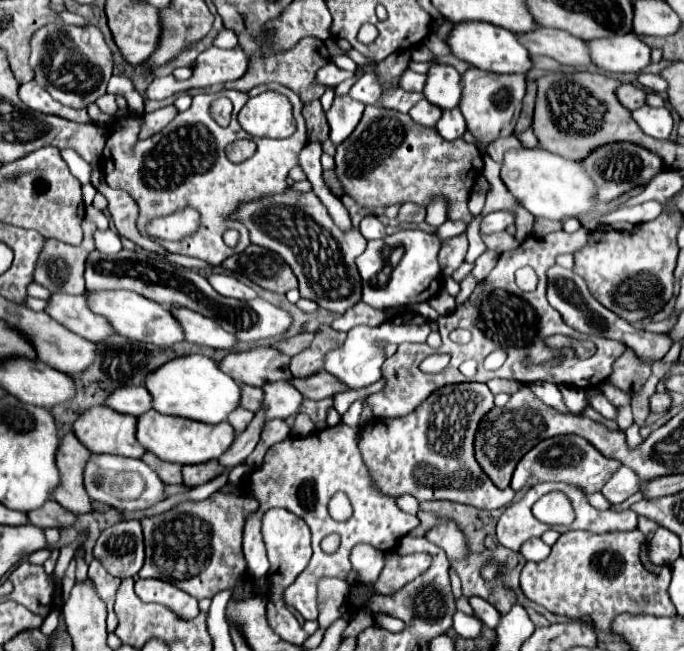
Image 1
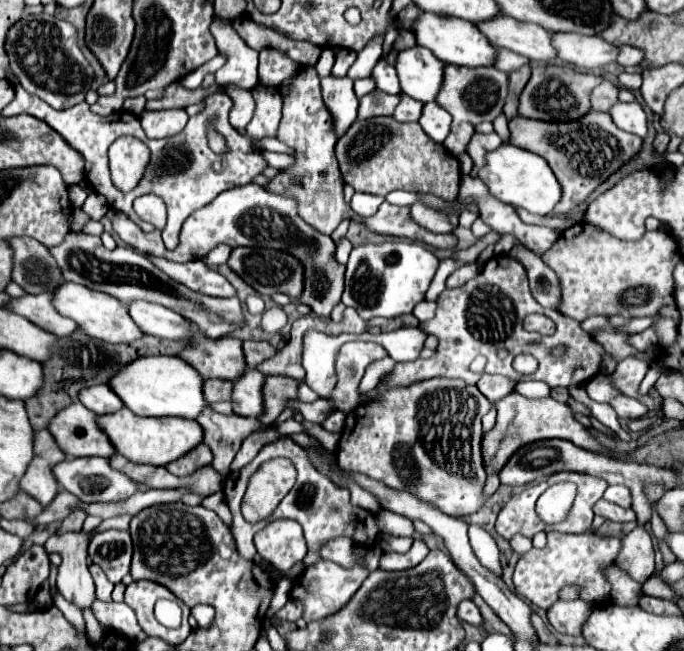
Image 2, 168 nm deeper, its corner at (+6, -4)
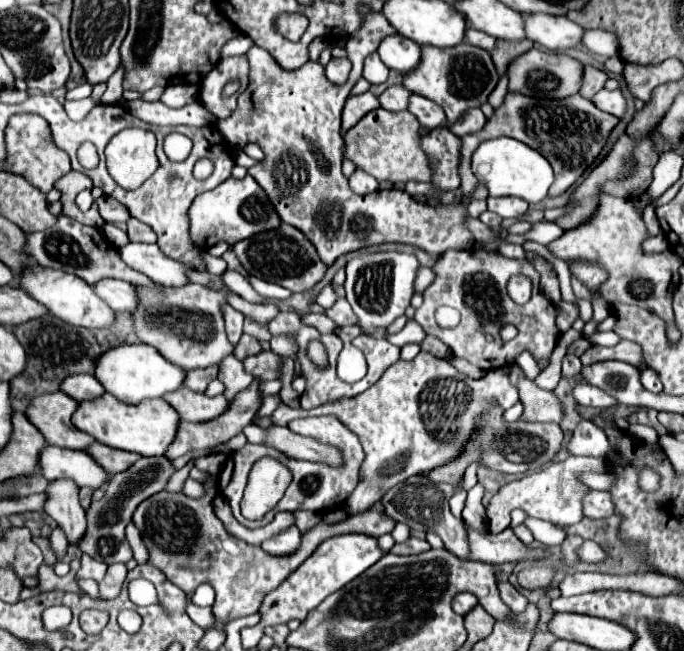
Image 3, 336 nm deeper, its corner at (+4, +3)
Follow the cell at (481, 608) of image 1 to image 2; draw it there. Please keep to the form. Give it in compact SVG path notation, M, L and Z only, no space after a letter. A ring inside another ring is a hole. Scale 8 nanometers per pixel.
M469 599L459 603L457 615L459 615L461 621L467 621L467 623L471 623L471 625L481 625L481 623L483 623L483 617L481 617L477 605L475 605L473 601L469 601Z

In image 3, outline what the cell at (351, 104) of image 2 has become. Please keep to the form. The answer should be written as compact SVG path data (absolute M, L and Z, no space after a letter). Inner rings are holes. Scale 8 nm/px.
M331 58L329 64L325 66L327 78L335 84L343 84L351 72L351 62L347 58Z

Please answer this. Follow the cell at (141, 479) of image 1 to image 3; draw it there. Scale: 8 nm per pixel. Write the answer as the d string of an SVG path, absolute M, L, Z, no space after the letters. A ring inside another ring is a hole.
M45 446L37 460L39 472L51 482L59 478L71 478L77 486L99 488L111 480L93 458L81 450L65 450L57 446Z

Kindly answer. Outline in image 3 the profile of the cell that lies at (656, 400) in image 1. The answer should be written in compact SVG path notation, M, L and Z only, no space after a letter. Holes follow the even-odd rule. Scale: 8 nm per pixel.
M585 382L577 384L573 388L573 398L577 404L581 406L595 406L595 408L609 408L609 406L615 406L619 404L615 398L611 398L609 394L603 394L603 390L595 388L595 386L589 386Z

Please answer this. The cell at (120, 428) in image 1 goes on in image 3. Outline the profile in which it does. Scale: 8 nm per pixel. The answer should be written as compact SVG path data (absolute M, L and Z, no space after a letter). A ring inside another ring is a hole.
M49 392L35 396L25 410L27 420L43 434L47 444L71 450L83 450L95 442L89 434L75 430L71 424L71 414L77 402L63 392Z

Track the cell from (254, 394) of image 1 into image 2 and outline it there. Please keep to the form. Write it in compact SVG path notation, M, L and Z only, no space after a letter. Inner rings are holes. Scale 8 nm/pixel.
M207 379L205 381L205 399L209 403L231 401L231 393L233 393L233 383L229 383L229 381L223 381L223 379Z

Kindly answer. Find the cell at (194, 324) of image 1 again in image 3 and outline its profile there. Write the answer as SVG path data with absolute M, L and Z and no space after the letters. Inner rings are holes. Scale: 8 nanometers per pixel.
M105 278L95 282L93 292L105 300L113 310L123 310L123 312L131 312L137 306L137 296L135 296L135 288L123 280L113 280L113 278Z

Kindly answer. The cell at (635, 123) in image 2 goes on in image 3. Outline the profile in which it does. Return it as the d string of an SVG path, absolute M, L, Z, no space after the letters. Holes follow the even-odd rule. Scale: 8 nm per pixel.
M599 90L593 98L591 98L591 102L599 108L599 110L603 110L603 112L609 112L609 114L613 114L613 116L623 116L623 112L625 112L625 98L623 98L623 94L621 94L621 90L613 90L613 92L609 92L609 90Z

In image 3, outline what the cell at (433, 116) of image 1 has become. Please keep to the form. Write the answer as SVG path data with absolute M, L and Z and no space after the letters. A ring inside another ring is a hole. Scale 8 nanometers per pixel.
M389 86L381 96L379 96L379 104L381 108L387 108L391 112L399 112L399 110L407 110L407 98L411 94L403 88L403 86Z

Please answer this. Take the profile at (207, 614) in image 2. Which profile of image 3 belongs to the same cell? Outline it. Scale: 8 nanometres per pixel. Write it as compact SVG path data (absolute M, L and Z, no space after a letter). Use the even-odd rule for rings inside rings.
M201 584L195 590L195 594L193 594L193 602L197 606L213 606L213 602L215 602L215 590L213 590L213 586L211 584Z

